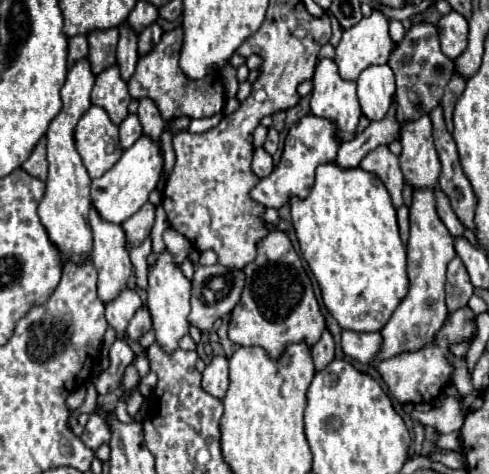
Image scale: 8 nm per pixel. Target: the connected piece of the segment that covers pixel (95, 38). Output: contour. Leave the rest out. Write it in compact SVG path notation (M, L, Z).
M94 29L88 35L90 43L90 65L94 73L104 71L108 65L116 63L116 43L118 43L118 29Z

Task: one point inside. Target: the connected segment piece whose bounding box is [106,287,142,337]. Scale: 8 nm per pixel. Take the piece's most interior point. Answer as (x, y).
(119, 311)

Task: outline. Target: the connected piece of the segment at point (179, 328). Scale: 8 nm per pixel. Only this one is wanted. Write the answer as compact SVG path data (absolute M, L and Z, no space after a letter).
M168 249L158 253L154 265L148 265L148 311L152 315L152 329L156 333L156 343L164 345L168 353L178 347L180 337L188 333L188 313L190 313L190 281L182 273L180 265L174 263L174 257Z

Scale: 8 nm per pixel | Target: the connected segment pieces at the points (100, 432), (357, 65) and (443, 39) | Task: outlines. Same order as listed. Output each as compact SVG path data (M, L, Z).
M92 413L92 415L90 415L90 421L88 421L86 427L84 427L82 441L84 441L92 451L96 451L102 443L108 443L110 437L112 437L110 419L104 417L104 415Z
M372 9L370 17L362 17L354 27L344 31L342 41L336 47L336 57L334 57L334 61L338 63L340 75L344 79L356 81L360 71L364 71L368 65L382 65L388 61L390 51L394 47L390 35L388 35L388 25L390 25L390 19L380 9Z
M450 11L438 21L440 45L444 55L450 59L458 59L468 45L468 21L458 11Z

